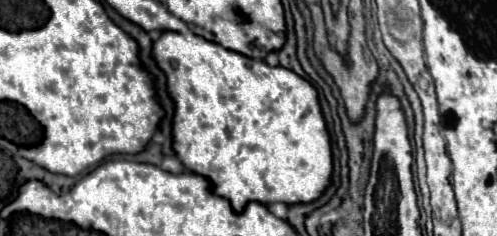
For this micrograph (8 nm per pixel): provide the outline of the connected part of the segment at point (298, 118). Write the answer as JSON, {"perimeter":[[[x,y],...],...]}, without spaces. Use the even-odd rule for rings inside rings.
{"perimeter":[[[163,32],[153,42],[153,58],[163,70],[169,96],[175,102],[173,152],[187,170],[207,178],[217,196],[227,198],[235,210],[241,210],[253,200],[261,204],[299,204],[313,202],[323,194],[331,178],[331,144],[317,90],[305,78],[283,66],[271,68],[261,60],[183,32]]]}

